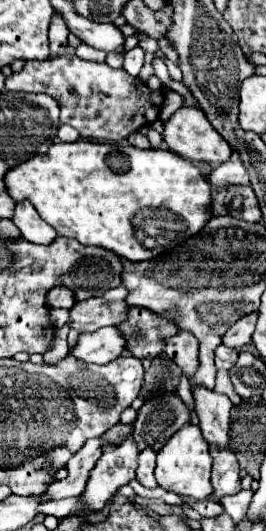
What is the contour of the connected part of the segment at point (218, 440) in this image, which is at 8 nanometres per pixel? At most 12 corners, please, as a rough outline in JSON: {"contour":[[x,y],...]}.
{"contour":[[202,384],[194,410],[208,444],[226,448],[230,398]]}

